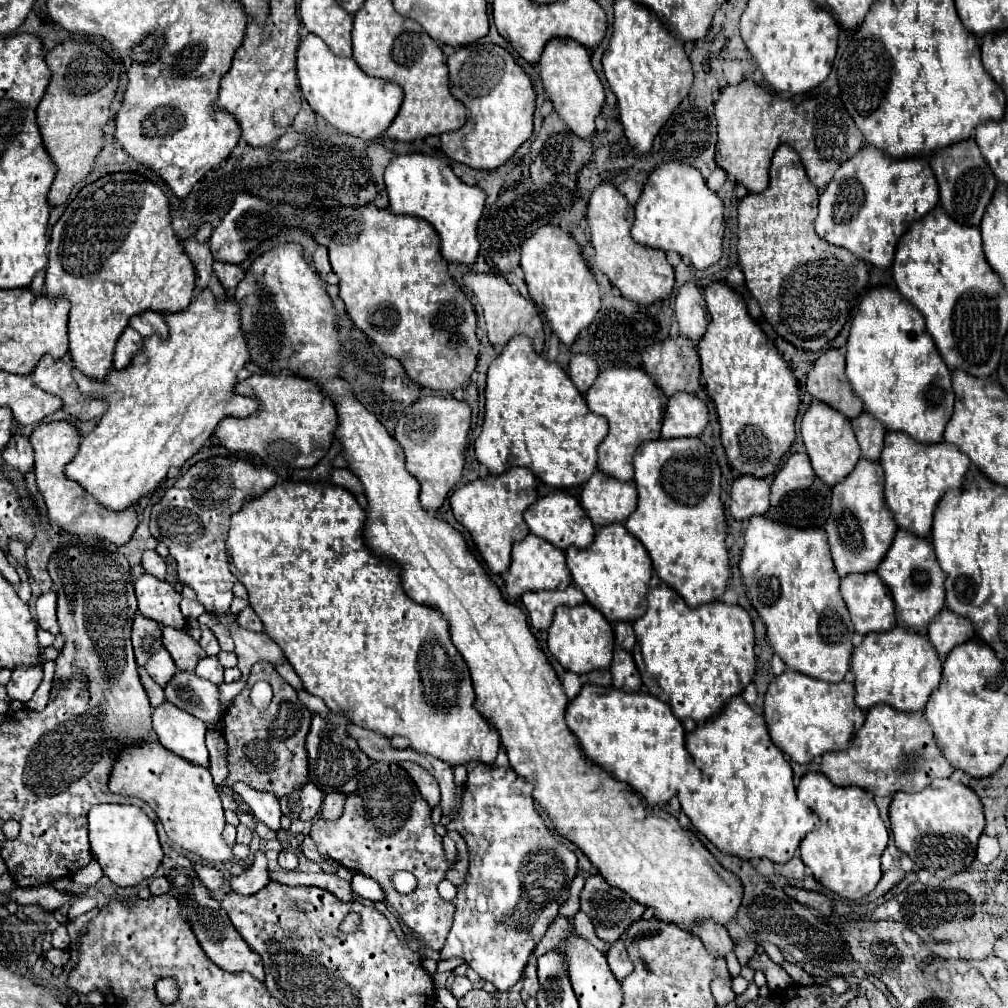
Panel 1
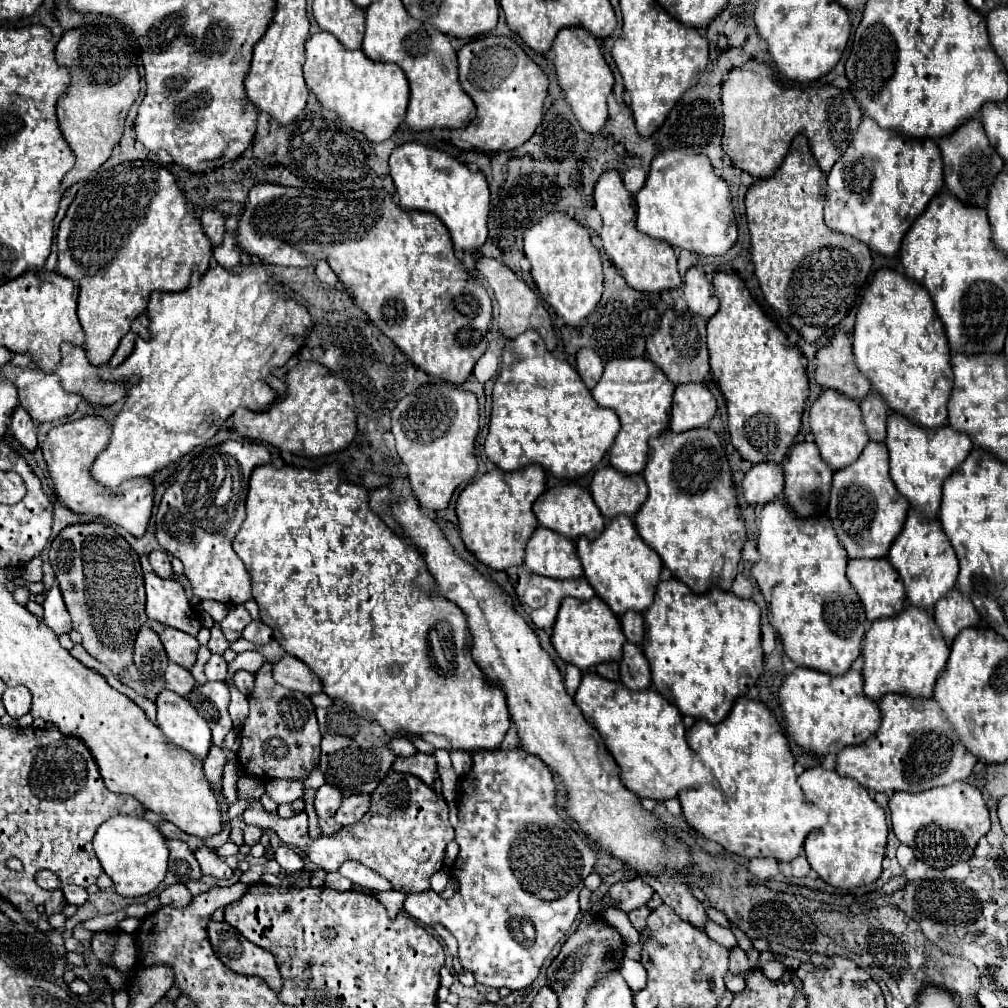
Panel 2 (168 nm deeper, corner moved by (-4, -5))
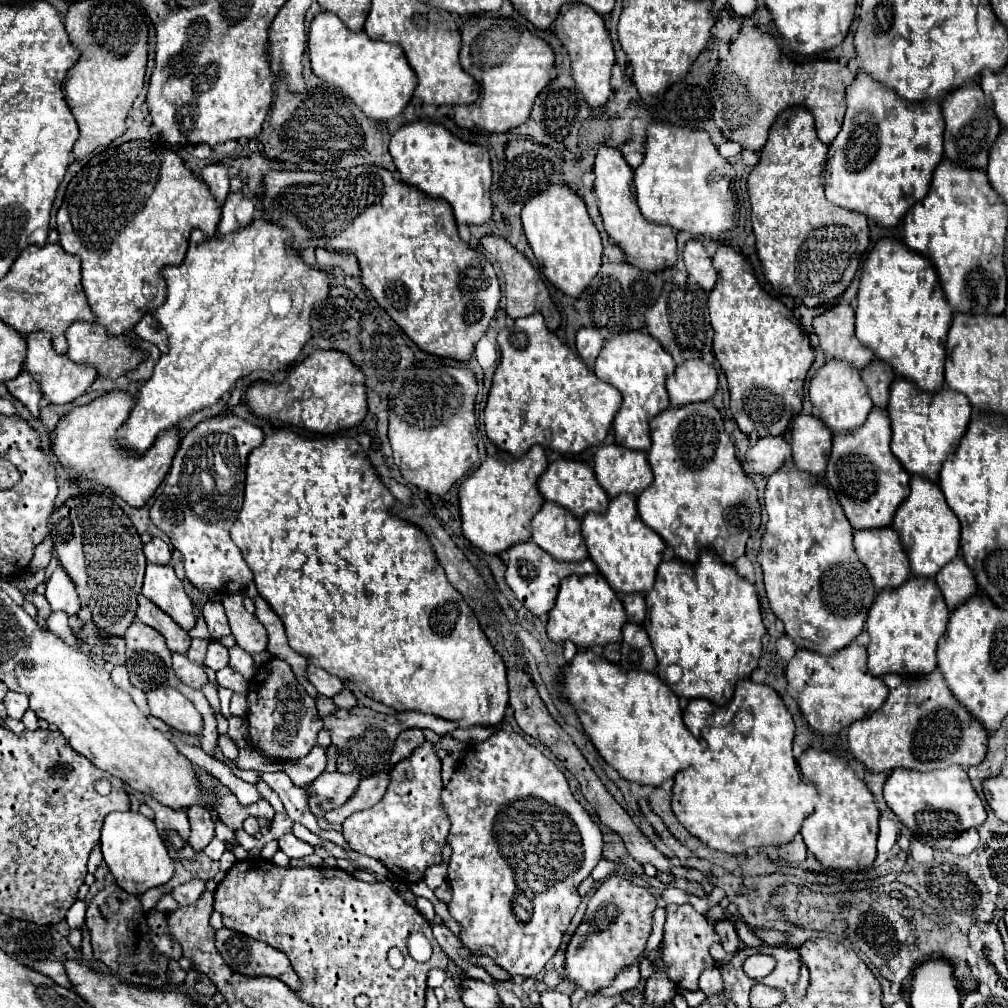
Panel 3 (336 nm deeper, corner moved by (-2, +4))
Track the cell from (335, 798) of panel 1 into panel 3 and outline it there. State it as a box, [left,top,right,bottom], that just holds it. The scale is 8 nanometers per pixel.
[325,772,387,824]

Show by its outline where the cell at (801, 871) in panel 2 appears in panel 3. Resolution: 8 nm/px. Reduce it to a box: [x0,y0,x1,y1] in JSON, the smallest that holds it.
[779,834,807,864]

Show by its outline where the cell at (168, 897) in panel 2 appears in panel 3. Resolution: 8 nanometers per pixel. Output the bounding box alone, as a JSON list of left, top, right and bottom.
[171,878,205,906]

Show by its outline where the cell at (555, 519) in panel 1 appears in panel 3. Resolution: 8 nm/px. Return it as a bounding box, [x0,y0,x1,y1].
[539,458,609,518]

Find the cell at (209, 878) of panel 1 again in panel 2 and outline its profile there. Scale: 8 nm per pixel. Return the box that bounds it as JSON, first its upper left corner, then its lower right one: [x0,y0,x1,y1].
[195,845,233,879]

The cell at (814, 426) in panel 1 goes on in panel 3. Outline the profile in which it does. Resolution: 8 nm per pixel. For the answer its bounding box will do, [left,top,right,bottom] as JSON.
[809,360,873,436]

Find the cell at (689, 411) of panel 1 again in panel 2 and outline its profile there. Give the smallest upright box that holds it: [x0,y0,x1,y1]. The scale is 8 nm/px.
[671,385,717,433]

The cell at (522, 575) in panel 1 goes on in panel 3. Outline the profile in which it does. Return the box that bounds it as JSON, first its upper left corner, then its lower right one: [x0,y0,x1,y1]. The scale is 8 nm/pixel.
[531,502,587,562]

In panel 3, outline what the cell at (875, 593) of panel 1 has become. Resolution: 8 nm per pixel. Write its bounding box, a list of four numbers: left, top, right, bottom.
[853,528,909,592]

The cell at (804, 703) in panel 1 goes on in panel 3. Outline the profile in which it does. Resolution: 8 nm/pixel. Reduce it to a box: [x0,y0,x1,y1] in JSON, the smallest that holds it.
[785,642,887,734]

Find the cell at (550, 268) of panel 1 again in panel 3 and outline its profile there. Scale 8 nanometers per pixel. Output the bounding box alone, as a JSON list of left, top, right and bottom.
[523,184,601,298]

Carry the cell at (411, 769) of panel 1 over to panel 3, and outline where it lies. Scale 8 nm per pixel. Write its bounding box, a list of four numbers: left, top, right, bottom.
[391,728,427,764]

